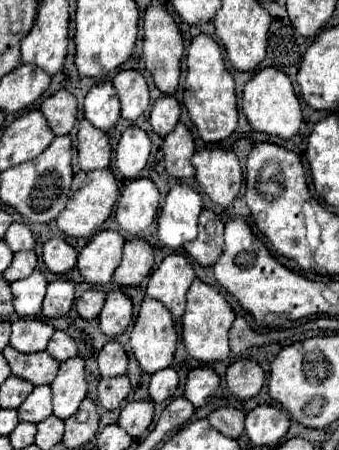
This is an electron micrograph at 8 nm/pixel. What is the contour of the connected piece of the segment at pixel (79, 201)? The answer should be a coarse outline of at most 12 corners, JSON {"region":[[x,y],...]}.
{"region":[[78,172],[58,228],[92,236],[118,198],[116,176]]}

